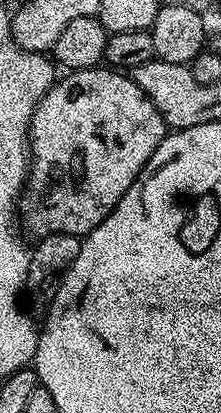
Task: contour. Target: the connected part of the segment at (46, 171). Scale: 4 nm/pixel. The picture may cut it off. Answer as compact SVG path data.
M93 68L91 70L74 70L65 73L59 80L53 82L46 94L42 96L42 100L36 105L32 123L28 125L30 165L28 167L26 193L22 198L22 214L23 210L25 214L25 218L24 214L22 218L23 225L25 227L28 225L36 233L36 236L46 234L74 234L83 236L89 234L94 228L98 228L98 224L102 224L102 220L106 220L106 216L116 207L118 200L122 200L126 188L130 188L130 184L134 184L134 180L138 176L138 172L142 172L146 160L150 160L150 156L154 156L158 144L162 144L165 133L166 127L162 116L158 112L158 108L154 108L154 104L150 104L146 92L142 92L142 88L138 88L136 81L127 73L115 68Z

